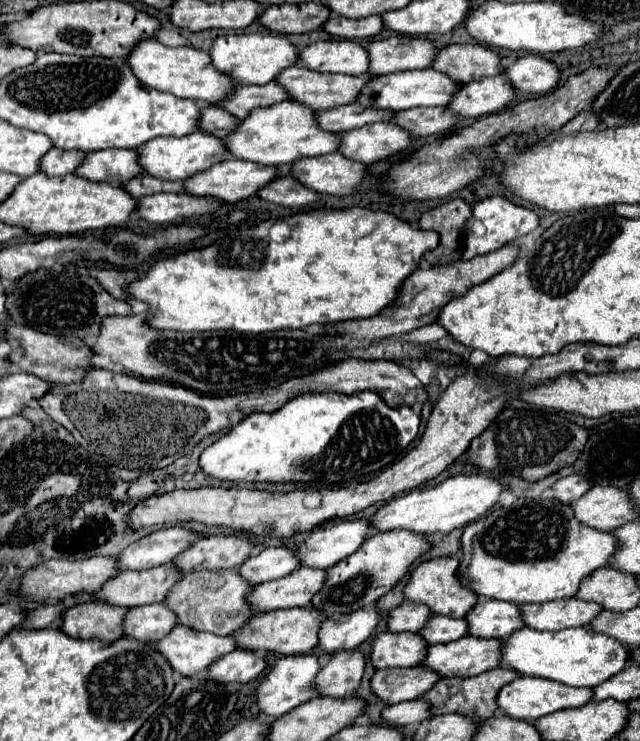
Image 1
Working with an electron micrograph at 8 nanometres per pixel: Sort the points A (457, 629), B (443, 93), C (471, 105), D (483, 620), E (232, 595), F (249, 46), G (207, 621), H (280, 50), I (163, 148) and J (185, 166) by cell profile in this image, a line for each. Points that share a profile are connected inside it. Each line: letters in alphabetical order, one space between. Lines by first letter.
A
B
C
D
E G
F H
I J

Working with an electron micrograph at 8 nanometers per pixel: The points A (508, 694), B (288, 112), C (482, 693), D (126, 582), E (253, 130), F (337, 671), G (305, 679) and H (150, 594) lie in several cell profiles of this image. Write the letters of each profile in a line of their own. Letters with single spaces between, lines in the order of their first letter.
A
B E
C
D H
F
G

